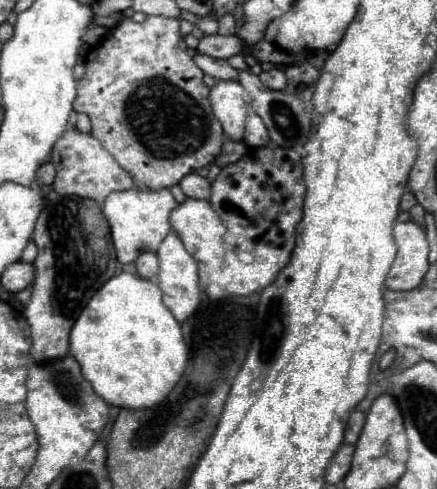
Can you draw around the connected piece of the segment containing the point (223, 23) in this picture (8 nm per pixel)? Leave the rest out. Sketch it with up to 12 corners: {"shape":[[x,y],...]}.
{"shape":[[233,15],[219,19],[221,35],[235,35],[237,23]]}

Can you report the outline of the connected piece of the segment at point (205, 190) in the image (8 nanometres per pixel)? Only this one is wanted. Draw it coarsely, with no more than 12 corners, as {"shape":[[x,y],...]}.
{"shape":[[191,173],[179,183],[189,199],[209,201],[211,183]]}

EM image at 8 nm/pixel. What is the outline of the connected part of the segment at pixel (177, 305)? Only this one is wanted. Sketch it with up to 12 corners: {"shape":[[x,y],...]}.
{"shape":[[175,233],[157,249],[157,285],[173,317],[201,303],[197,263]]}

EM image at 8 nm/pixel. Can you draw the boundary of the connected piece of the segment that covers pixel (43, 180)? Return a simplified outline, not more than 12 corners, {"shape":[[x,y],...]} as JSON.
{"shape":[[53,163],[37,171],[37,185],[51,187],[55,179]]}

